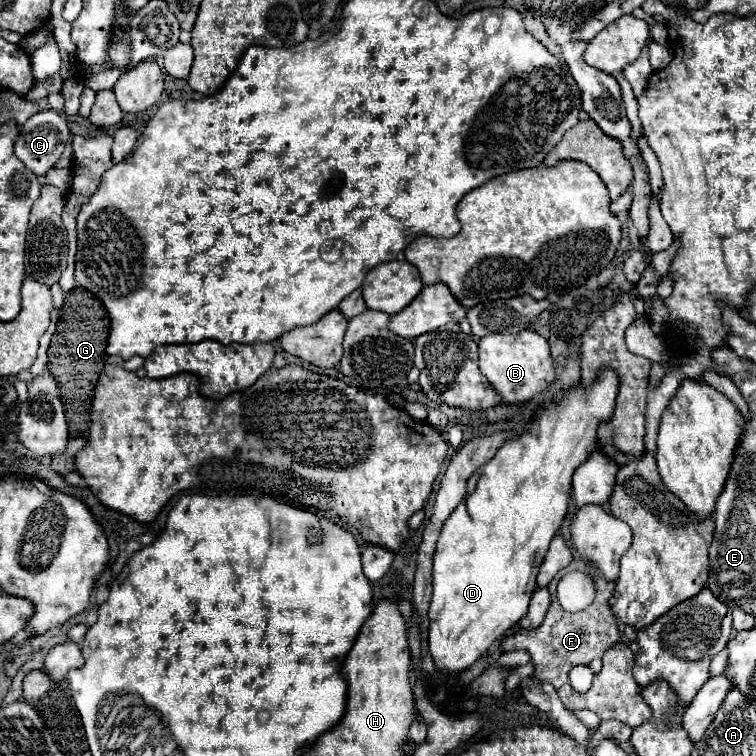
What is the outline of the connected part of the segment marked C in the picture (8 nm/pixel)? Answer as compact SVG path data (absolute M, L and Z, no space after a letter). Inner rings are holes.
M40 111L32 115L16 139L16 157L24 161L36 175L56 167L66 143L70 139L68 121L56 111Z

